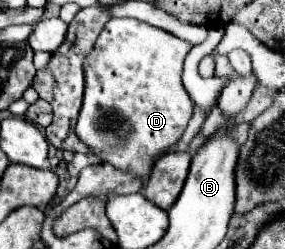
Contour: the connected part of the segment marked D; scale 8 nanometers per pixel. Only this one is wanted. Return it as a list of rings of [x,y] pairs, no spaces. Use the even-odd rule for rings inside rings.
[[[139,19],[107,21],[95,49],[85,59],[85,99],[75,125],[75,135],[91,149],[93,155],[115,169],[139,175],[139,179],[149,177],[157,157],[181,139],[193,113],[193,101],[181,83],[183,61],[191,47],[193,43]]]

